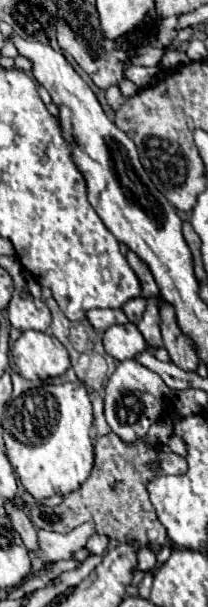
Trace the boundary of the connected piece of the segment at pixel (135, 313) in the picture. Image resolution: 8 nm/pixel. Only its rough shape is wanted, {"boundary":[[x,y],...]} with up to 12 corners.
{"boundary":[[139,298],[129,300],[123,306],[133,324],[139,324],[147,300]]}

